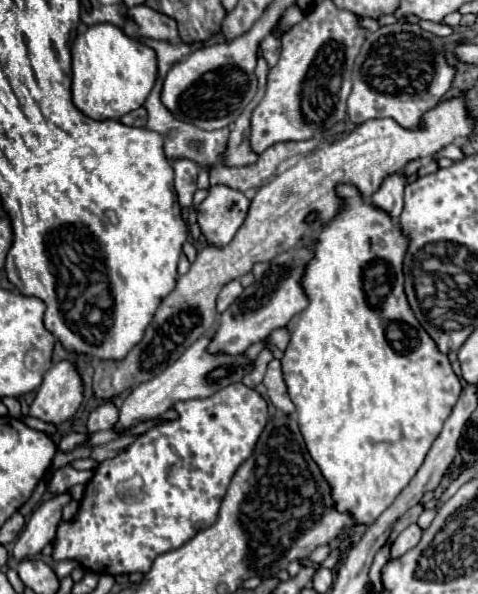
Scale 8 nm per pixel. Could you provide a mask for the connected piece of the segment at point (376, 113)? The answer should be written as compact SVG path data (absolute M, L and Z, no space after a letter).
M393 24L393 26L383 26L377 32L367 34L363 48L355 60L353 66L353 92L347 100L347 114L349 120L357 126L363 124L371 118L381 118L389 116L397 120L403 128L421 128L421 116L429 112L429 108L435 108L445 92L451 86L455 70L447 66L445 56L443 56L443 40L431 32L421 30L417 24Z

